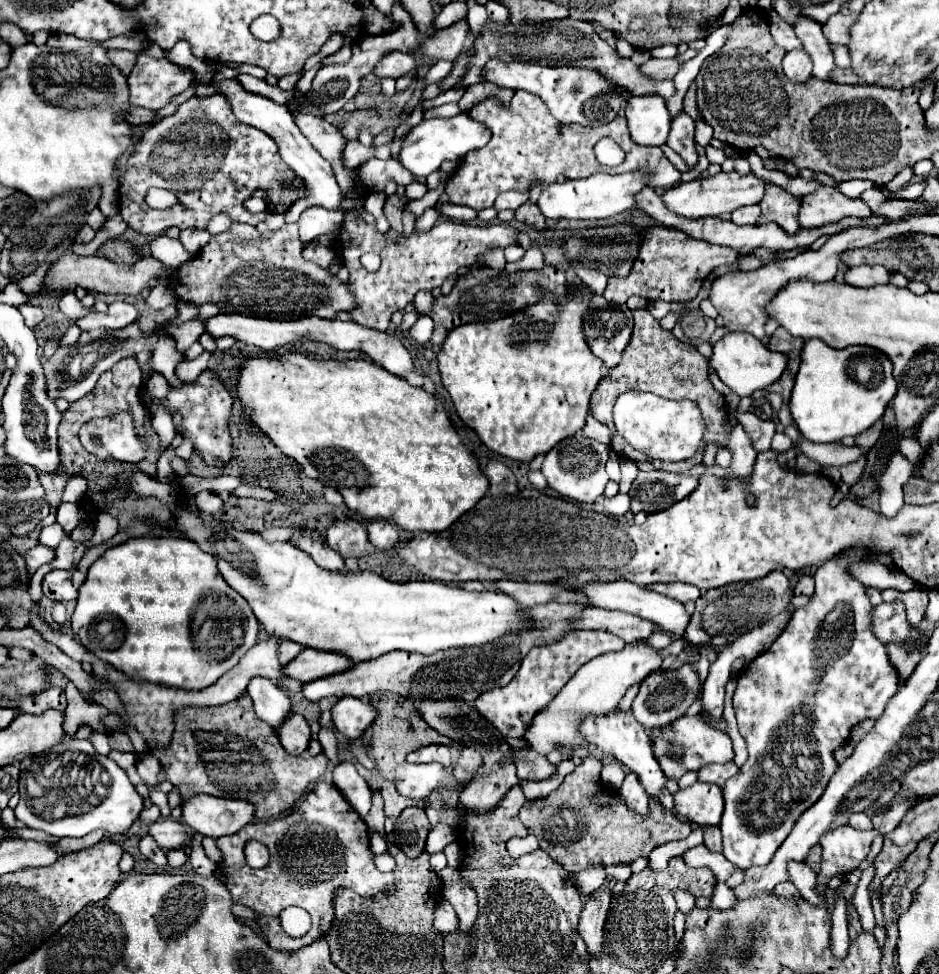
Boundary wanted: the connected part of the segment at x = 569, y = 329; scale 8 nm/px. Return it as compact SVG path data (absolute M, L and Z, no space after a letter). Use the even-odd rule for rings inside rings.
M585 284L575 288L559 302L559 306L555 306L551 300L545 300L495 322L461 324L443 342L437 354L443 386L451 394L463 422L473 428L483 444L493 452L513 460L531 462L537 454L549 452L565 436L575 434L567 432L567 414L575 408L583 410L579 404L583 404L583 398L589 398L589 394L595 392L599 380L603 378L603 364L589 350L581 328L583 316L589 312L587 302L579 296L581 288L589 290Z

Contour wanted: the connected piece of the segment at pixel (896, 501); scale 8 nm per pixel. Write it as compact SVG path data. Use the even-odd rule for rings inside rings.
M895 452L877 482L883 516L891 518L901 510L901 506L905 504L903 486L905 486L905 480L909 480L911 476L913 476L913 464L907 458L903 458L899 452Z

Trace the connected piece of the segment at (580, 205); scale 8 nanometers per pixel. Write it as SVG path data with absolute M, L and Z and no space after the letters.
M629 172L629 174L593 174L589 178L581 180L565 180L555 182L549 188L541 192L541 198L537 200L537 206L541 208L543 216L549 220L605 220L613 218L615 214L621 214L625 210L631 210L635 206L635 194L641 192L643 186L647 186L647 174L645 172Z

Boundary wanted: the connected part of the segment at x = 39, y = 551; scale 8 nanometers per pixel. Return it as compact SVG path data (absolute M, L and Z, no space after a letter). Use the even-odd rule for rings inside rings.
M37 544L35 548L27 550L27 552L23 554L23 558L25 558L27 576L31 578L31 576L37 572L37 568L39 568L41 564L47 564L47 562L49 562L49 558L53 558L53 554L51 554L51 550L49 550L47 546L43 546L43 544Z

